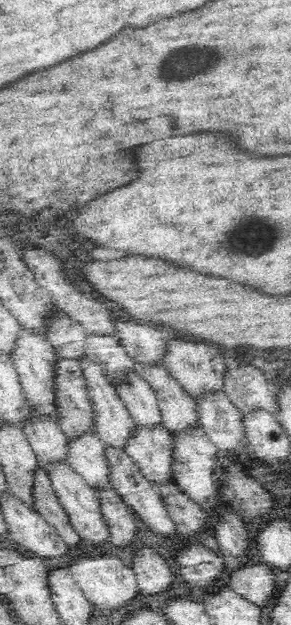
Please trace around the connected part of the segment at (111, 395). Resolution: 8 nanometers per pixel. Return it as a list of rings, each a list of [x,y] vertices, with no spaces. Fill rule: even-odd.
[[[86,360],[81,365],[84,376],[88,380],[92,397],[96,400],[95,431],[103,443],[119,453],[128,453],[130,440],[139,430],[138,424],[129,414],[126,403],[118,395],[118,392],[108,386],[103,377],[102,368],[93,365]]]

